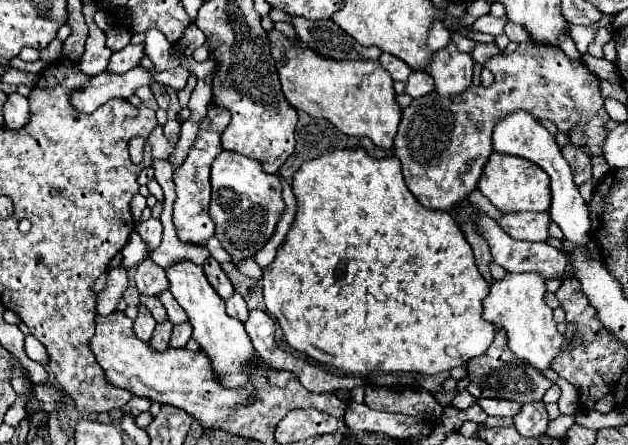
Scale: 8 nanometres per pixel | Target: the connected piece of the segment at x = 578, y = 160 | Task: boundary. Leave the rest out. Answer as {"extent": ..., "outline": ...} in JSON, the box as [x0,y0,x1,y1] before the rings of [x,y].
{"extent":[562,143,592,185],"outline":[[[568,143],[568,145],[562,147],[562,157],[568,161],[576,185],[582,185],[586,179],[590,179],[592,165],[590,165],[590,157],[584,153],[582,147]]]}

